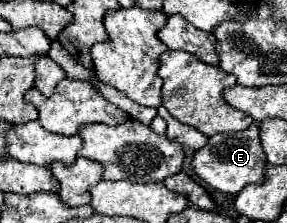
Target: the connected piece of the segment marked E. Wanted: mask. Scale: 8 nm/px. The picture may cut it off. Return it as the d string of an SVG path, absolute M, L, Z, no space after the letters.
M252 123L244 131L218 133L214 137L210 137L208 143L202 149L198 149L192 157L194 173L206 185L218 189L220 193L228 193L228 195L236 195L238 191L242 191L250 183L262 183L264 163L266 163L266 155L264 155L262 145L260 145L258 123Z

